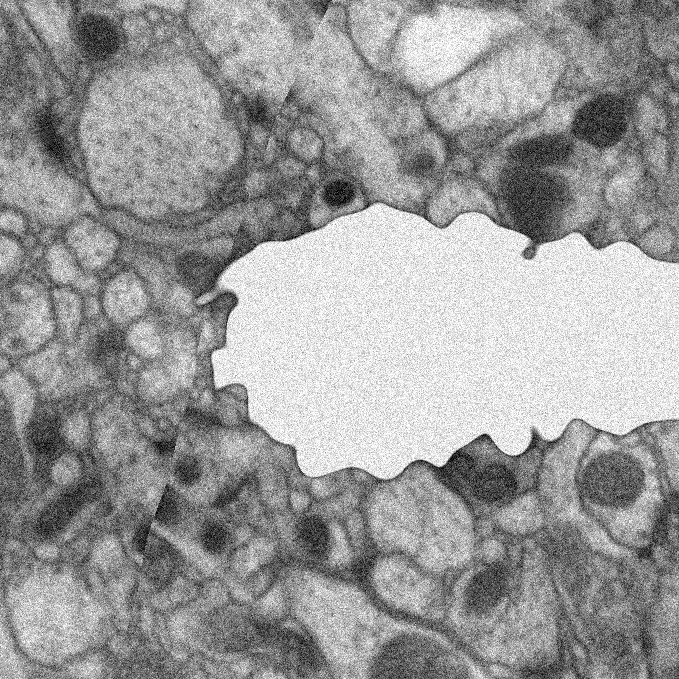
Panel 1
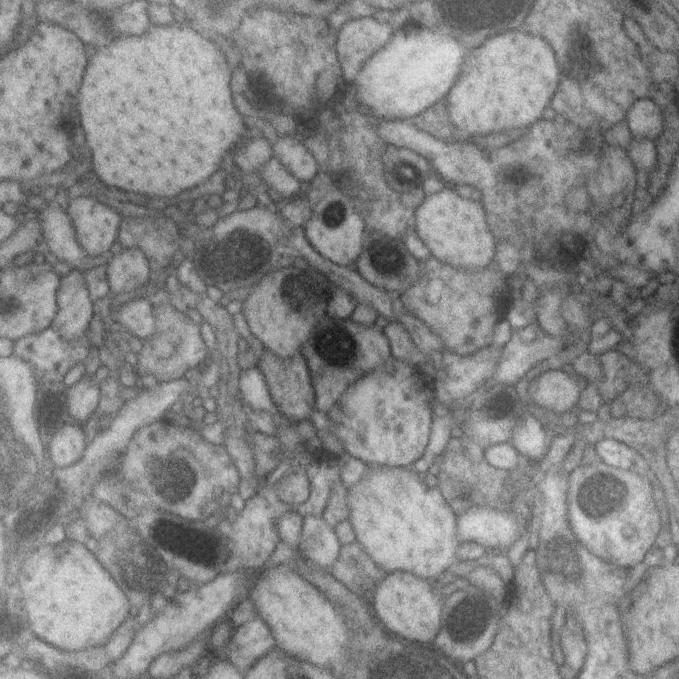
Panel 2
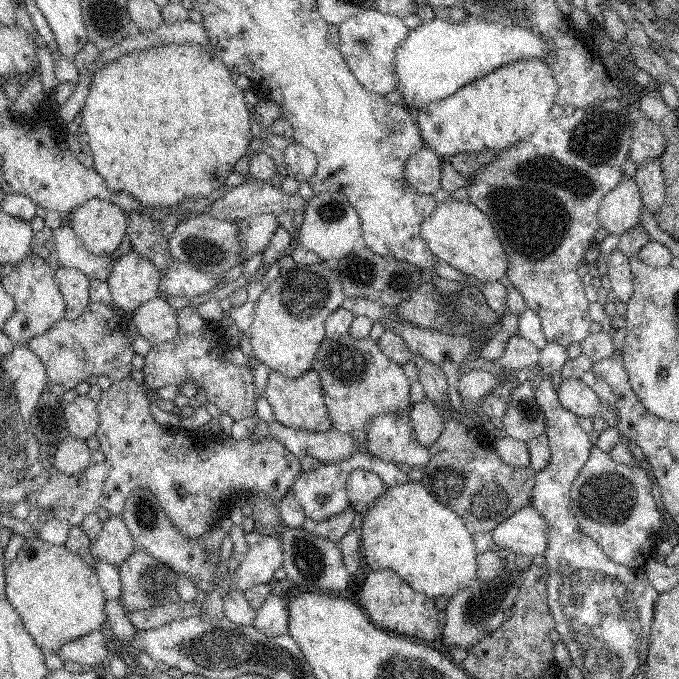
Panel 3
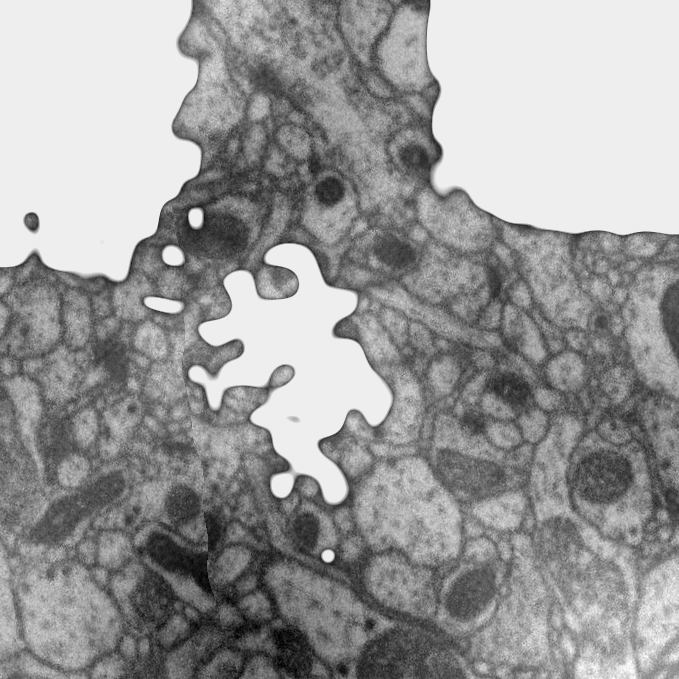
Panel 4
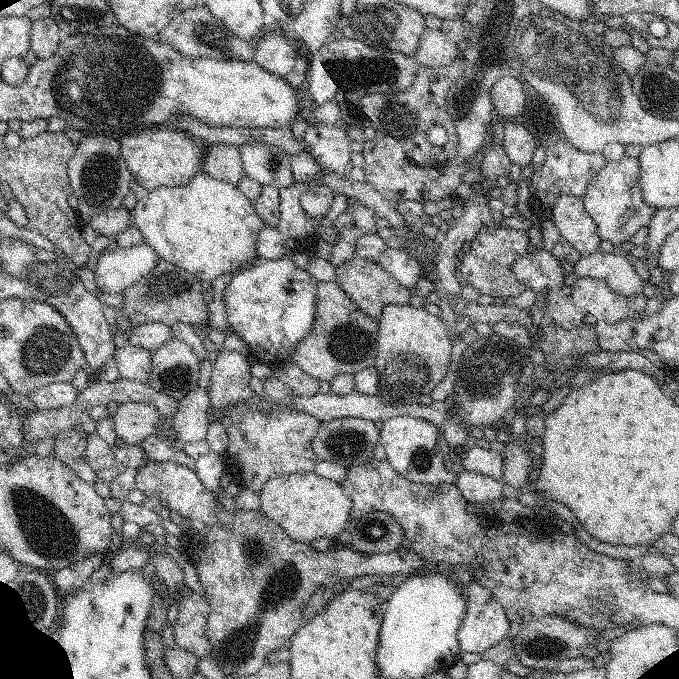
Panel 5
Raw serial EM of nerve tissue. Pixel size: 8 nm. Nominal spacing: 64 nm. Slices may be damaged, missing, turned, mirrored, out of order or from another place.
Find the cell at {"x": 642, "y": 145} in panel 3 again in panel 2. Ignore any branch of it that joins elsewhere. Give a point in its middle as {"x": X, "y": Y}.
{"x": 644, "y": 119}

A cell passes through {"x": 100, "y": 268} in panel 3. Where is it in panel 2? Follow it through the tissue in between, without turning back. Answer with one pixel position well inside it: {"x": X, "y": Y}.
{"x": 57, "y": 229}

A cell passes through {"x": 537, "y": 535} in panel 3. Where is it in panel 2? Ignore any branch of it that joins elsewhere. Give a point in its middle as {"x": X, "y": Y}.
{"x": 488, "y": 528}

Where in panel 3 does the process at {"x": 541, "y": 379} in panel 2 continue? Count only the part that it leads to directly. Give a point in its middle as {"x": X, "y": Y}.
{"x": 574, "y": 395}

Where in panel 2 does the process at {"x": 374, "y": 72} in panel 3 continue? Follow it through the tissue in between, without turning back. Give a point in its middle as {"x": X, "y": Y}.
{"x": 356, "y": 42}

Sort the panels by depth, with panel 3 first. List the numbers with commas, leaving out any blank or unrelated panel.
3, 1, 4, 5, 2

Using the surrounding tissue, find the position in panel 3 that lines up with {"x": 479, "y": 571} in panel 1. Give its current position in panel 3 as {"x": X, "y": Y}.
{"x": 473, "y": 589}

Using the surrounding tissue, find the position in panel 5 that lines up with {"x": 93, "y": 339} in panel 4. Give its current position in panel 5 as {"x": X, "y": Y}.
{"x": 553, "y": 218}

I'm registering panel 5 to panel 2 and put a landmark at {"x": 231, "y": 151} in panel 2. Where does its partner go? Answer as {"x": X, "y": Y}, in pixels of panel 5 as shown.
{"x": 541, "y": 461}

